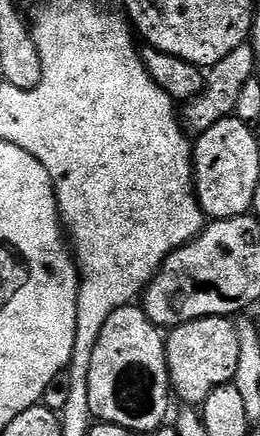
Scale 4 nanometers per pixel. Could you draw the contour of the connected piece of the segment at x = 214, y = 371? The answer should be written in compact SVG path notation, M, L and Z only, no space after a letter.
M203 317L194 319L185 325L179 325L167 334L164 350L168 360L168 380L173 394L176 393L188 407L203 406L204 400L218 387L235 382L238 371L238 355L240 354L240 334L237 326L226 317Z

